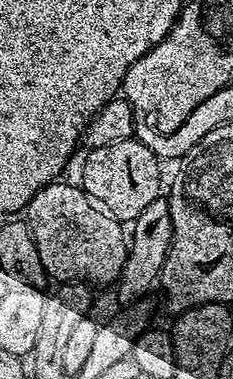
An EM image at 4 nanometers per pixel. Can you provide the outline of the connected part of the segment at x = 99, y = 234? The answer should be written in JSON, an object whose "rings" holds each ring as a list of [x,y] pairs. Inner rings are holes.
{"rings":[[[58,179],[43,187],[27,206],[27,224],[46,274],[51,275],[52,280],[54,277],[57,283],[112,286],[120,278],[129,254],[126,234],[125,237],[121,234],[122,222],[98,207],[80,184],[64,185],[63,182]]]}

